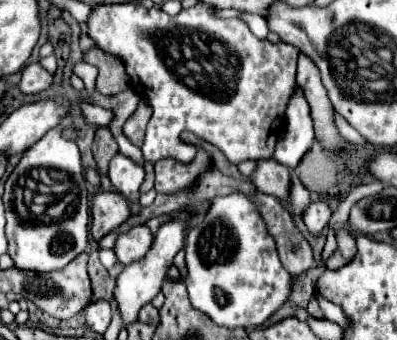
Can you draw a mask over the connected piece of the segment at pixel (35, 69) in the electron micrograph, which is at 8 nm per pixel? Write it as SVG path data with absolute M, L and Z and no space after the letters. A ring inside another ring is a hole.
M33 62L33 64L27 64L23 68L23 76L21 76L19 88L21 88L23 94L37 94L37 92L47 90L51 80L53 80L51 74L39 62Z

